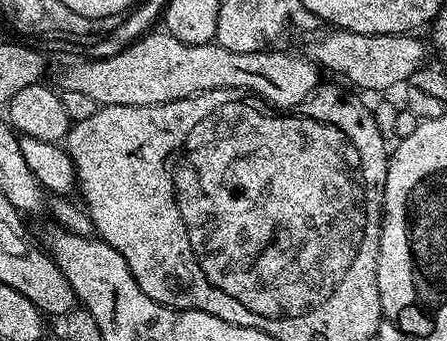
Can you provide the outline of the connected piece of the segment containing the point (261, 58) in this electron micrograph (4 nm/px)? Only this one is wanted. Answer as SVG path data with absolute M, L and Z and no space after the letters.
M149 31L145 35L140 36L131 44L125 46L124 49L118 51L109 58L98 58L96 60L83 59L84 61L76 61L73 65L68 65L60 73L61 90L69 89L70 91L83 91L85 95L90 95L90 99L94 99L97 106L101 105L161 105L162 103L170 103L178 99L186 99L193 97L199 93L206 91L214 91L215 89L242 89L246 93L257 93L265 101L271 101L277 107L295 107L304 101L307 101L313 93L316 92L318 86L321 84L322 76L321 70L318 68L315 61L309 59L307 56L295 57L292 53L272 53L276 51L261 51L259 53L243 53L242 51L226 51L226 47L217 45L215 43L210 45L191 45L190 43L182 43L178 39L174 39L167 31Z

